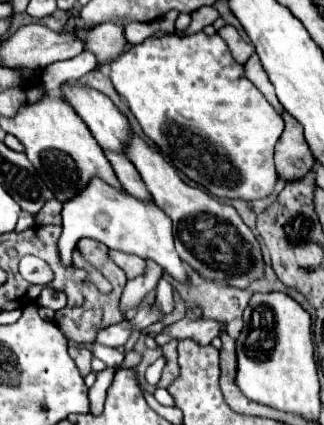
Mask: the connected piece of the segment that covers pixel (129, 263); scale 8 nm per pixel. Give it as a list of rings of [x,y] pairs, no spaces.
[[[110,250],[110,256],[116,264],[120,264],[120,268],[124,268],[128,278],[136,278],[146,272],[146,260],[142,260],[138,256],[130,256],[130,254],[124,254],[118,250]]]

